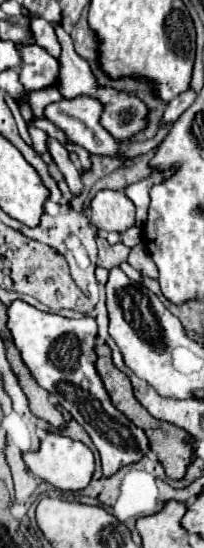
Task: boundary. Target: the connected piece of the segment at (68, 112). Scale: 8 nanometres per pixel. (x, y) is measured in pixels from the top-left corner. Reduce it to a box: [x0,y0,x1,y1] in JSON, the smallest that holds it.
[45,98,172,158]

